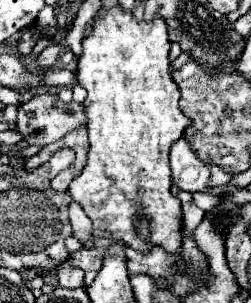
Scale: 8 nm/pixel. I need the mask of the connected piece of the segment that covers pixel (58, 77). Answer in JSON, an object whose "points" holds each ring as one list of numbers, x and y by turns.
{"points":[[50,69,50,71,44,73,44,83,46,85,62,85,62,87,68,87,68,85,74,85,76,83,76,77,68,69]]}

